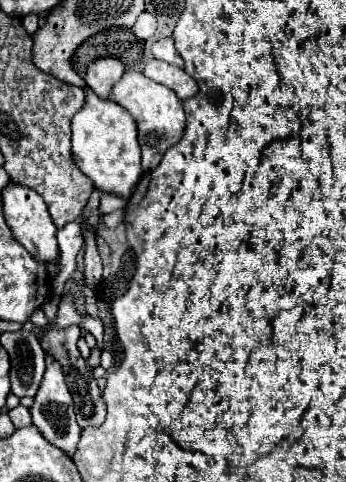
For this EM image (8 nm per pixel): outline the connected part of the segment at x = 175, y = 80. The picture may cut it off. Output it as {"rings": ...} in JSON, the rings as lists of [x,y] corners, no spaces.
{"rings":[[[150,60],[144,66],[144,76],[152,78],[158,84],[168,86],[170,90],[176,92],[180,100],[186,100],[198,92],[198,84],[192,76],[188,76],[182,68],[166,64],[162,60]]]}

